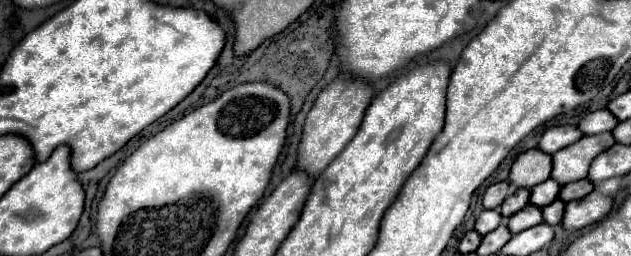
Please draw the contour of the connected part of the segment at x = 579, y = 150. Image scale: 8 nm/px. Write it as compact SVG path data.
M603 132L597 136L583 136L583 140L577 140L575 144L551 156L551 162L553 162L551 178L561 186L587 178L593 158L603 150L611 148L613 144L615 144L615 138L611 132Z

